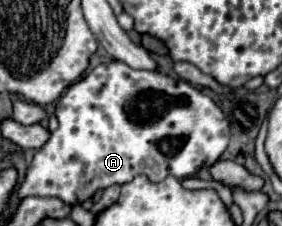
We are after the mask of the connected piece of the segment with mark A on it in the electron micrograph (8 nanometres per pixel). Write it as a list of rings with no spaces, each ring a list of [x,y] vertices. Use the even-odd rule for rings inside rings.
[[[114,60],[114,62],[108,62],[108,64],[96,66],[96,68],[90,70],[80,82],[72,84],[72,86],[60,96],[60,100],[58,100],[56,118],[58,118],[60,126],[58,126],[56,132],[50,134],[50,140],[34,154],[34,160],[32,160],[28,172],[26,172],[26,178],[22,180],[22,184],[20,184],[18,190],[16,190],[18,198],[26,198],[26,196],[42,196],[42,198],[44,198],[44,196],[56,196],[56,198],[60,198],[62,202],[74,206],[74,204],[82,204],[84,200],[92,198],[92,196],[96,194],[96,190],[108,188],[108,186],[112,186],[112,184],[130,182],[130,180],[132,180],[136,174],[140,174],[140,172],[144,172],[144,174],[146,174],[150,180],[154,180],[154,182],[158,182],[158,180],[162,180],[162,178],[166,178],[166,176],[176,176],[178,180],[184,180],[186,176],[194,176],[202,166],[210,166],[212,162],[216,162],[216,160],[222,156],[222,152],[226,150],[226,146],[228,146],[228,134],[230,134],[230,132],[228,132],[228,120],[226,120],[226,116],[222,114],[222,110],[214,104],[214,100],[212,100],[210,96],[202,94],[198,88],[194,88],[192,84],[188,84],[188,82],[184,82],[184,80],[174,80],[174,78],[170,78],[170,76],[166,76],[166,74],[156,72],[156,70],[134,70],[134,68],[130,68],[128,64],[124,64],[124,62],[120,62],[120,60]],[[162,140],[168,140],[168,144],[170,144],[170,152],[168,152],[168,154],[164,154],[164,152],[160,150],[160,142],[162,142]]]

